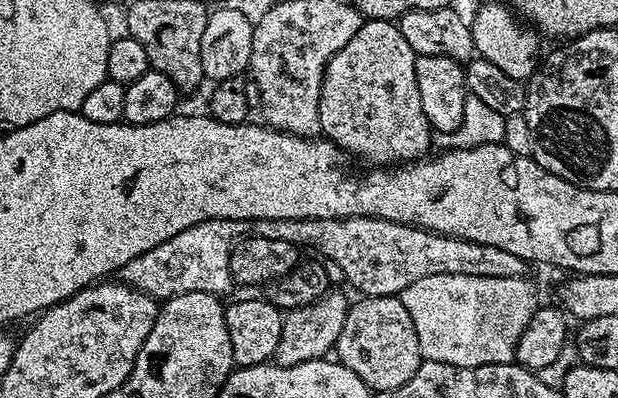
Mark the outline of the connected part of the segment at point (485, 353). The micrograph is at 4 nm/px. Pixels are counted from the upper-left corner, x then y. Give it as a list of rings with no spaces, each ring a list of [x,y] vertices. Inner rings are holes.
[[[433,274],[406,286],[400,301],[410,310],[424,360],[454,366],[510,364],[518,338],[536,313],[538,288],[525,277],[471,277],[470,274]]]

